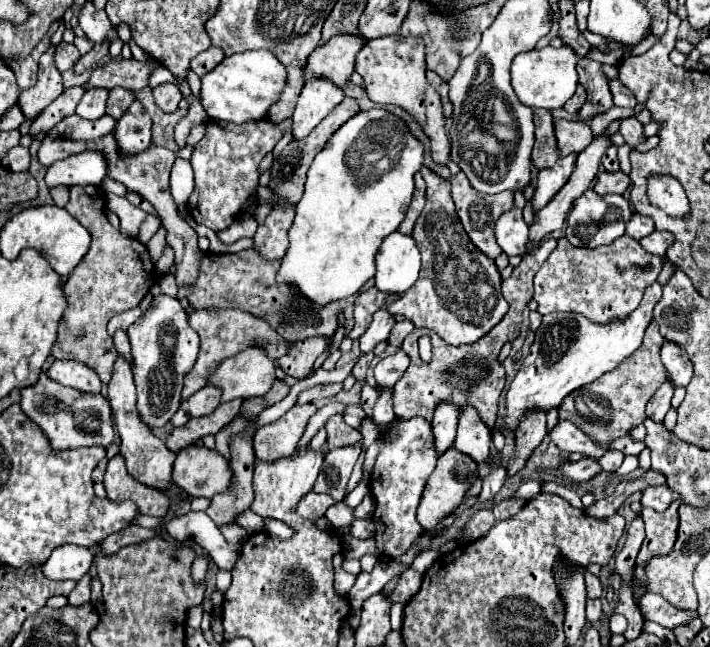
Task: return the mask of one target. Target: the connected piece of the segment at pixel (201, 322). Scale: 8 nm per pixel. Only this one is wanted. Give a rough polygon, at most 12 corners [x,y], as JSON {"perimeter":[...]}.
{"perimeter":[[192,309],[200,337],[182,399],[244,347],[278,361],[292,349],[274,327],[238,309]]}

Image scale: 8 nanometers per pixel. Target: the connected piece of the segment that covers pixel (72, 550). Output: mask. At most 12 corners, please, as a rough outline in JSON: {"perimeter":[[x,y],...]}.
{"perimeter":[[62,545],[42,565],[54,581],[80,581],[94,561],[88,547]]}

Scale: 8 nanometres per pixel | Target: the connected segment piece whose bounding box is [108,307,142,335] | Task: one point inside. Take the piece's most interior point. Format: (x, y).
(124, 320)

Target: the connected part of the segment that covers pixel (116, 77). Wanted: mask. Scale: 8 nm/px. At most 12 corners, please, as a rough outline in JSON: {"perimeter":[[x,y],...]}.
{"perimeter":[[108,61],[90,73],[84,89],[138,91],[148,87],[154,63]]}

